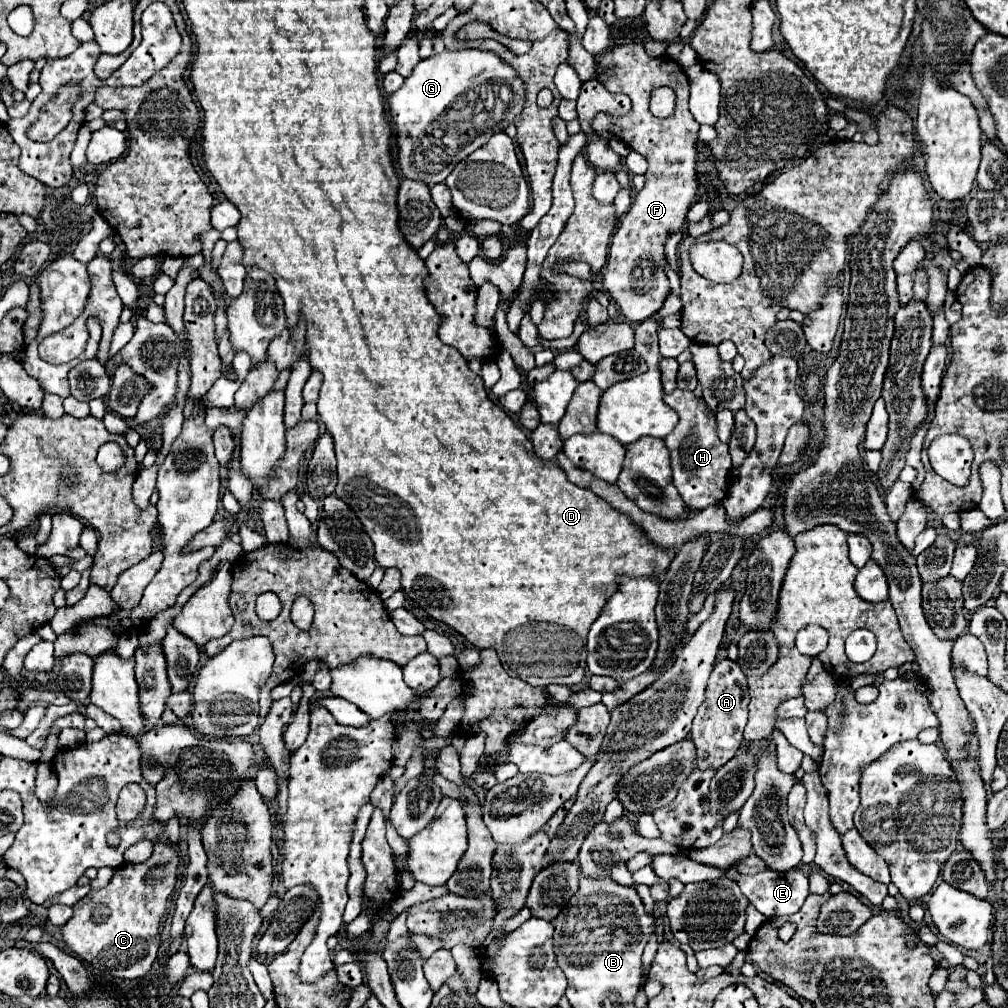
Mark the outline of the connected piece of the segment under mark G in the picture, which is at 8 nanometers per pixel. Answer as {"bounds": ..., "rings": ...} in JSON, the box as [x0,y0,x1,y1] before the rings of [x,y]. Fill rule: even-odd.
{"bounds":[387,49,525,187],"rings":[[[463,49],[463,51],[443,51],[441,55],[433,55],[429,59],[423,59],[415,65],[413,73],[405,79],[399,91],[395,91],[387,105],[389,113],[393,117],[395,135],[397,135],[397,167],[403,179],[421,181],[429,187],[443,183],[449,175],[449,171],[463,161],[467,155],[471,155],[475,149],[479,149],[487,139],[493,135],[493,131],[503,131],[507,123],[513,121],[515,115],[523,109],[523,97],[525,89],[521,79],[517,79],[515,71],[507,67],[495,53],[479,51],[479,49]],[[485,83],[499,83],[507,85],[513,91],[513,101],[503,113],[503,119],[491,119],[491,123],[463,123],[463,113],[455,111],[455,97],[467,95],[467,91],[475,91],[479,85]],[[461,121],[461,125],[467,125],[465,131],[473,131],[471,135],[465,133],[465,137],[459,137],[459,147],[447,147],[443,145],[441,137],[445,137],[445,129],[449,123]]]}

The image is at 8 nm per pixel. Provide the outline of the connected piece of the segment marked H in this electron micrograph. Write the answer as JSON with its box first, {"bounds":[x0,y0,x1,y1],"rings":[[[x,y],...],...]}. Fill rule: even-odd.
{"bounds":[663,389,731,511],"rings":[[[675,389],[673,393],[663,395],[663,401],[679,415],[677,427],[665,437],[665,445],[671,453],[673,485],[677,487],[681,499],[691,511],[701,511],[709,505],[719,505],[729,489],[731,457],[727,445],[721,443],[715,433],[715,417],[709,415],[703,399],[697,399],[691,391]]]}

